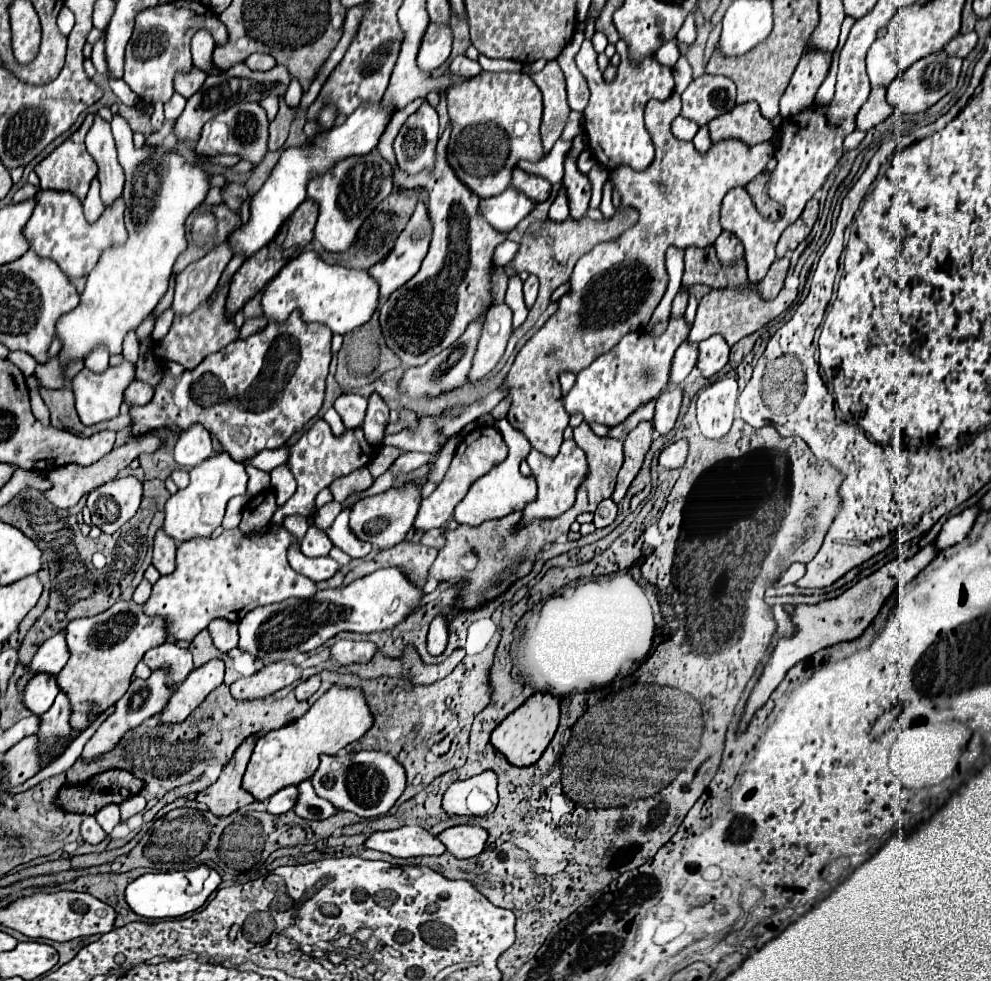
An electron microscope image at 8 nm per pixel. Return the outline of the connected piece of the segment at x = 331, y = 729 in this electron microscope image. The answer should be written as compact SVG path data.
M334 686L324 696L320 696L302 718L268 732L256 742L242 780L242 788L250 792L254 800L264 802L286 786L296 786L304 780L310 780L318 768L322 754L338 754L338 750L358 740L370 726L372 714L364 702L362 692Z

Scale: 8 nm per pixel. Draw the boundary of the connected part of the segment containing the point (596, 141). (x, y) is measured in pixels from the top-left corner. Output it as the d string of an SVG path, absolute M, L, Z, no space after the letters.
M584 40L580 52L576 54L576 66L590 90L590 102L584 110L584 134L588 138L590 150L604 168L630 166L632 170L644 170L654 160L654 144L648 130L644 128L644 106L652 98L666 100L674 92L674 72L672 68L656 62L652 56L644 58L638 66L632 66L628 58L628 44L624 40L618 40L616 50L622 62L612 82L606 82L596 66L596 50L592 48L592 40Z

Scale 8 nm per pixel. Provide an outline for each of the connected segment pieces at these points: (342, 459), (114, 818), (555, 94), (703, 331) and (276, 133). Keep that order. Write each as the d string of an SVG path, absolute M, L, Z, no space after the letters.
M316 420L316 424L306 430L300 440L290 448L290 454L288 454L288 460L286 460L286 466L290 468L290 472L294 474L296 482L298 482L298 488L294 492L294 496L282 506L276 510L272 522L274 524L282 524L284 516L290 516L290 514L300 514L300 516L306 516L306 518L312 518L316 514L316 496L320 490L328 488L336 478L342 478L362 466L366 466L372 458L372 452L376 448L370 446L362 434L362 428L354 428L354 430L346 430L344 436L336 438L332 436L330 432L330 426L324 422L324 420Z
M108 804L108 806L102 808L102 812L98 812L94 818L96 818L98 824L104 828L104 832L110 834L112 828L120 822L120 810L118 810L116 804Z
M552 60L544 66L540 72L530 72L532 82L542 92L544 102L544 114L542 114L542 126L540 126L540 138L544 156L552 150L554 142L562 136L566 118L570 114L568 102L566 102L566 82L560 66Z
M756 284L710 290L698 304L696 320L694 320L694 326L688 334L688 342L698 344L714 334L720 334L720 336L724 336L728 346L734 346L738 340L742 340L744 336L750 336L752 332L760 330L770 320L774 320L778 314L782 314L794 300L796 300L796 290L788 290L788 288L782 288L774 300L766 300L758 294Z
M284 96L279 97L279 110L276 114L276 118L270 122L270 138L268 138L268 148L270 152L274 150L280 150L286 142L286 136L288 136L288 128L290 128L290 122L294 118L296 110L288 108L286 102L284 102Z

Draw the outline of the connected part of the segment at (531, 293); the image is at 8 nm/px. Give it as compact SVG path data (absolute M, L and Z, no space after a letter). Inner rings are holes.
M528 276L528 280L524 282L524 302L526 302L526 308L532 308L534 300L536 300L536 294L538 294L538 278L536 276Z

